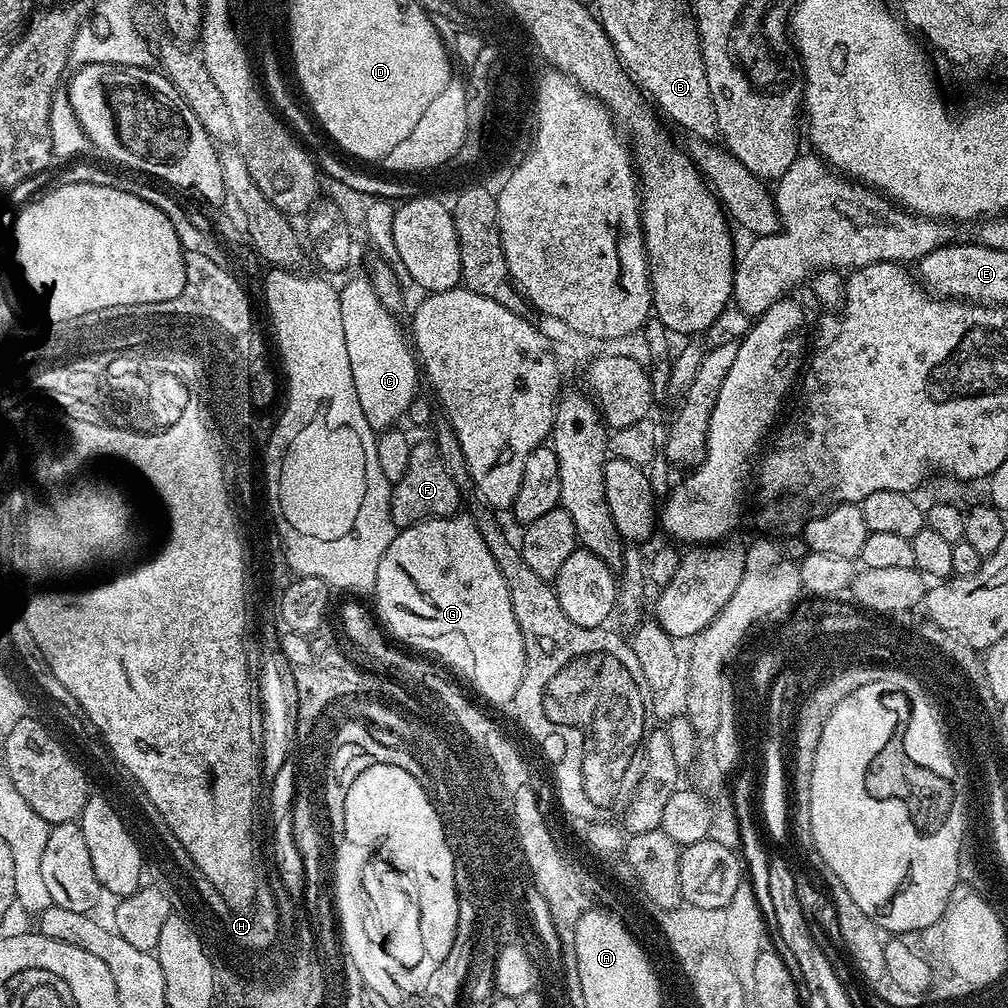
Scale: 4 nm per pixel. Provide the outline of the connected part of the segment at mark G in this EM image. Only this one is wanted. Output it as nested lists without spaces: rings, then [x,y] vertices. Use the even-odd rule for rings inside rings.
[[[457,514],[435,520],[421,520],[418,524],[401,527],[390,542],[390,546],[386,546],[386,554],[382,554],[382,562],[378,564],[375,596],[375,615],[393,641],[401,640],[402,643],[409,644],[410,647],[417,648],[420,652],[429,652],[430,655],[437,656],[442,663],[449,664],[478,695],[485,696],[490,703],[511,705],[514,694],[524,677],[524,667],[526,666],[526,650],[522,642],[522,630],[518,630],[518,618],[514,618],[514,606],[510,606],[510,590],[506,586],[506,578],[502,578],[502,570],[498,570],[498,562],[494,560],[494,554],[490,554],[490,546],[486,546],[486,538],[482,538],[471,515]]]

